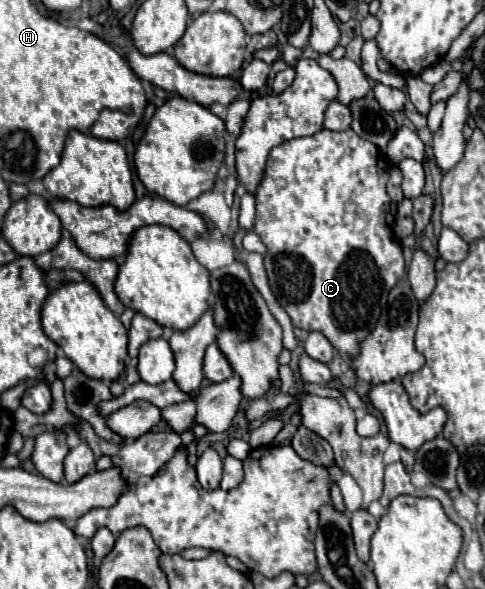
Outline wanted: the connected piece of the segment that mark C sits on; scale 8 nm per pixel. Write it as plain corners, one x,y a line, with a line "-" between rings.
322,129
310,137
290,139
274,147
256,189
254,231
266,245
264,267
276,301
290,315
294,327
320,331
350,359
360,353
360,343
378,323
384,299
388,299
390,289
404,275
402,245
394,239
388,221
388,167
390,163
382,151
374,143
358,137
352,129
338,133

